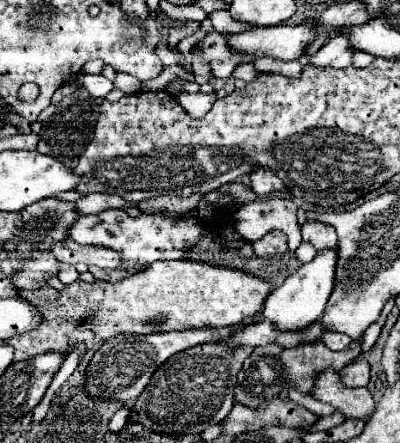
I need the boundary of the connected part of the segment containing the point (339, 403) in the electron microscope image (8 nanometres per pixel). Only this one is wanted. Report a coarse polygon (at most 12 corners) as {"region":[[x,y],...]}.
{"region":[[333,368],[317,374],[311,396],[347,418],[375,410],[367,388],[347,388]]}

